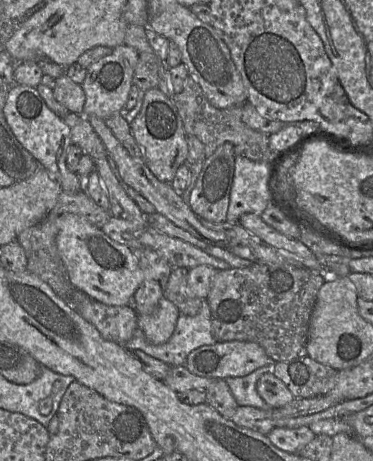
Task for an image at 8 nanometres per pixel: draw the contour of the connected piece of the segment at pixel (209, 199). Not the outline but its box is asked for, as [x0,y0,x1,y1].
[189,142,234,223]

